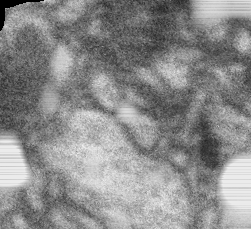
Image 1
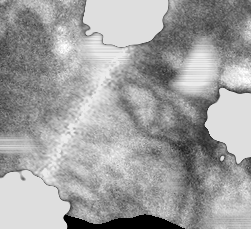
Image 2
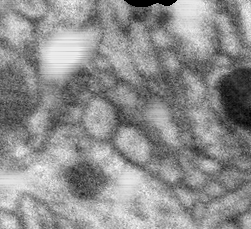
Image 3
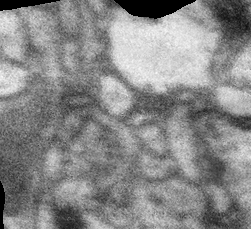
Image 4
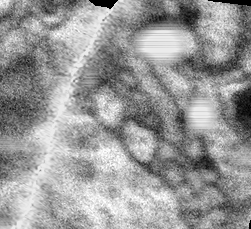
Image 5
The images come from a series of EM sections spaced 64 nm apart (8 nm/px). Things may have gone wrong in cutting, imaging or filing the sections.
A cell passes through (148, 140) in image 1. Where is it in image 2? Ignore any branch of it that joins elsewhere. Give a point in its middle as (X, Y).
(146, 107)

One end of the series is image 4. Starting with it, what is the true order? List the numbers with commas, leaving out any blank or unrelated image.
4, 2, 1, 5, 3

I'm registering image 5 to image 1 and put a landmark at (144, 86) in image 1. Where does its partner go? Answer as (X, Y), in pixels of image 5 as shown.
(145, 97)

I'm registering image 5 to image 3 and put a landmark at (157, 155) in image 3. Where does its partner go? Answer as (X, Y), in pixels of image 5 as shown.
(162, 158)

